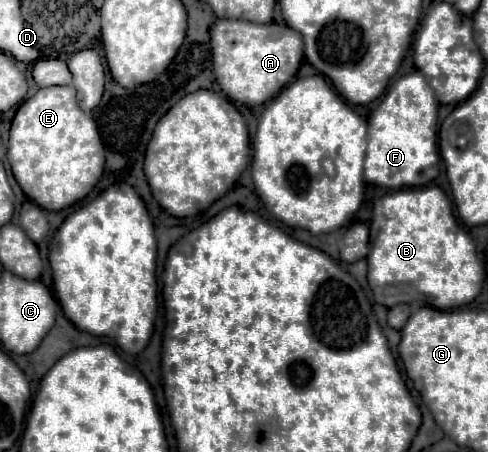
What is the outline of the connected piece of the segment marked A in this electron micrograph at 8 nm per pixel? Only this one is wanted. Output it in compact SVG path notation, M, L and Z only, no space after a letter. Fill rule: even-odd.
M217 20L211 28L213 72L221 90L247 106L261 106L291 82L304 61L303 38L281 24L255 24L245 20Z

